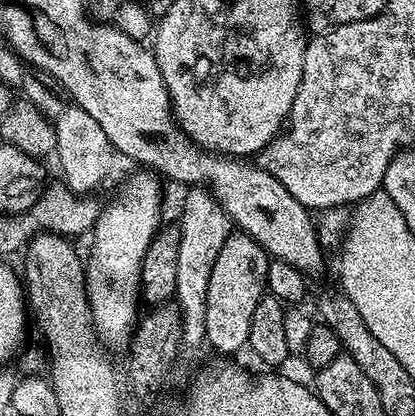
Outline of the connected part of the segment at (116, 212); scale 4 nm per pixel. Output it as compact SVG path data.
M137 171L125 185L118 201L106 204L91 230L93 250L87 257L85 294L93 316L96 336L106 346L128 342L138 320L139 286L143 255L157 234L161 221L161 189L149 171Z

